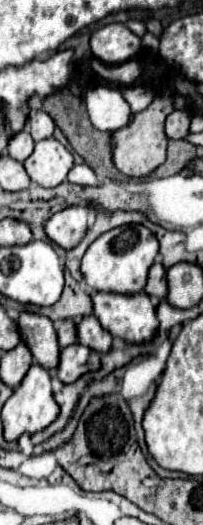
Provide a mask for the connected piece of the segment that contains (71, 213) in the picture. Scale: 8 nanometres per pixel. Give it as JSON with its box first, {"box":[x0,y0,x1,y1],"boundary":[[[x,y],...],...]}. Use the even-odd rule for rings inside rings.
{"box":[46,206,90,250],"boundary":[[[68,206],[60,212],[56,212],[48,222],[46,222],[46,234],[52,242],[62,246],[64,250],[76,248],[86,230],[88,230],[88,216],[90,216],[90,206]]]}

